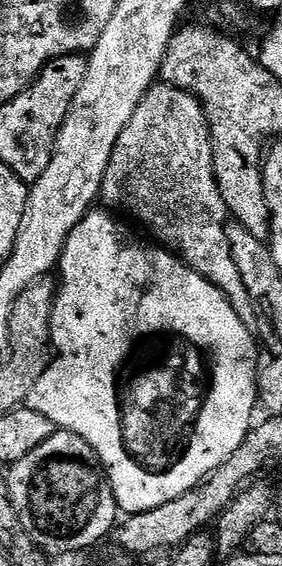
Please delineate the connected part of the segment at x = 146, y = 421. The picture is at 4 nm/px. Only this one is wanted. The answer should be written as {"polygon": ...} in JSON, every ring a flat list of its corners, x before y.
{"polygon":[[89,211,74,226,61,250,58,263,60,288,58,284,54,292,50,319,50,348,51,351,56,351,56,357,47,361,44,373,38,378,38,382,34,382,34,390,30,390,26,407,50,418,57,429,73,432,89,449,92,447,96,451,101,464,99,467,106,477,108,487,112,489,112,497,121,513,149,512,166,502,174,502,182,494,186,494,186,490,198,486,198,482,218,470,218,466,222,466,222,462,226,462,226,458,230,458,230,454,234,454,234,450,242,446,246,434,252,431,252,415,258,411,256,344,236,313,239,312,237,305,219,288,215,288,210,281,203,280,193,268,189,268,183,260,163,247,139,248,136,244,124,244,123,238,116,233,115,222,107,216,109,213,96,211]]}

